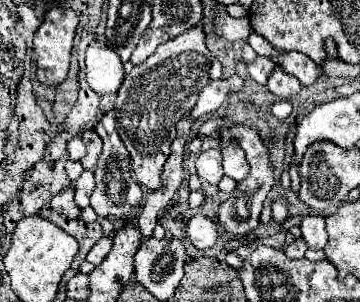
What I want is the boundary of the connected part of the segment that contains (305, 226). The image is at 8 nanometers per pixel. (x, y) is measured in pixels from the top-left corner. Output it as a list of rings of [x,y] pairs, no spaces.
[[[306,215],[300,223],[302,239],[308,243],[310,249],[324,249],[328,241],[328,233],[324,229],[324,217],[322,215]]]

